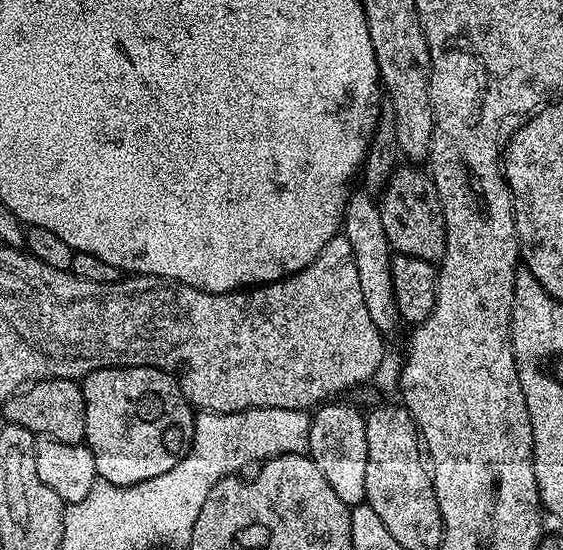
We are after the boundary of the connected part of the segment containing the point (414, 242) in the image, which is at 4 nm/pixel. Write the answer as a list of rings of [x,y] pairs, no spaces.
[[[403,164],[393,172],[378,199],[381,224],[385,224],[385,236],[395,254],[408,254],[426,262],[438,263],[447,243],[443,205],[434,178],[426,169],[419,169],[423,168],[415,164]]]

